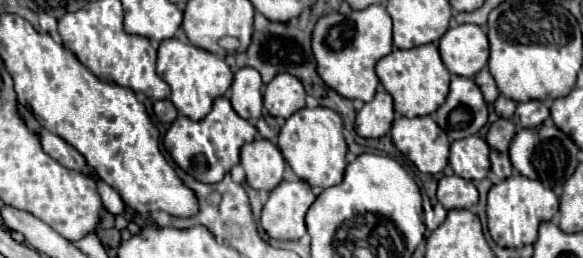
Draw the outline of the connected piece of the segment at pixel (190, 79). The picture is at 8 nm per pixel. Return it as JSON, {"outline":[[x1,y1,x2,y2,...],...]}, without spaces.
{"outline":[[175,37,165,39,159,45,157,75,171,87,171,101,177,107,177,111,193,121,203,119,211,111,213,101,225,95,225,91,231,87,233,81,233,73,223,57,203,51,191,43,183,43]]}

